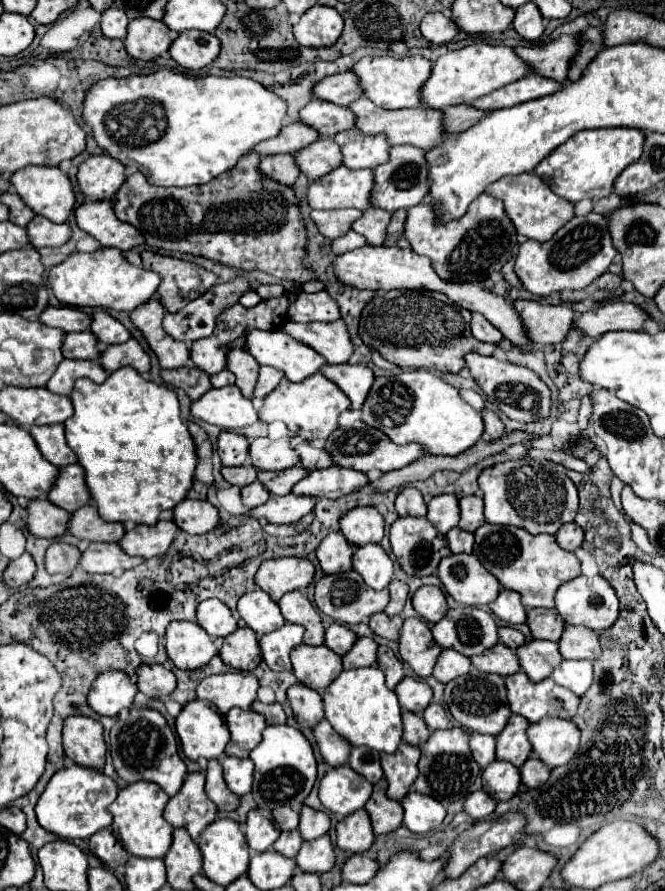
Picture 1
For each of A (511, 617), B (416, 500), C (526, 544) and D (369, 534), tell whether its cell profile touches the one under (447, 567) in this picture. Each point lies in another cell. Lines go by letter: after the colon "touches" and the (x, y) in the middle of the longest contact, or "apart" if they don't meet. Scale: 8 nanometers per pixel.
A: touches (495, 598)
B: apart
C: touches (486, 568)
D: apart

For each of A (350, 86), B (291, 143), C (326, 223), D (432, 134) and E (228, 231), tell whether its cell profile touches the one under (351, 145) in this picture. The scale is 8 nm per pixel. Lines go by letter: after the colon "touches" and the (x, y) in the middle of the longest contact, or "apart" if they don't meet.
A: apart
B: apart
C: apart
D: touches (373, 134)
E: apart

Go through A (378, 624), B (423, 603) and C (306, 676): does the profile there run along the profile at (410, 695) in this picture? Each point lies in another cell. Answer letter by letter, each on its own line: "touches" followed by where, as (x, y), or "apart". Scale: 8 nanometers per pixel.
A: apart
B: apart
C: apart

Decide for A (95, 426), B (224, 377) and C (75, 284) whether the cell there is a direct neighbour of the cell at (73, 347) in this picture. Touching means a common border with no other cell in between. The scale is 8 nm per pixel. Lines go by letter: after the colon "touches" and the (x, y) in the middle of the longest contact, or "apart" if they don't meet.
A: apart
B: apart
C: apart

